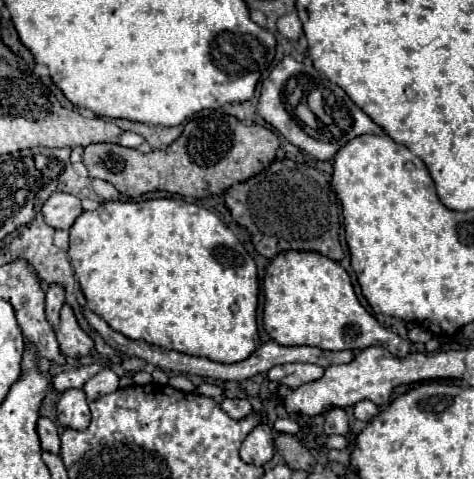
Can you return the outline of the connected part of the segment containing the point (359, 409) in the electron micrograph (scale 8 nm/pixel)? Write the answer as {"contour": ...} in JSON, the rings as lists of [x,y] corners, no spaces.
{"contour":[[[363,400],[355,406],[355,418],[361,420],[361,422],[369,422],[371,418],[377,416],[377,412],[379,412],[379,408],[369,400]]]}

